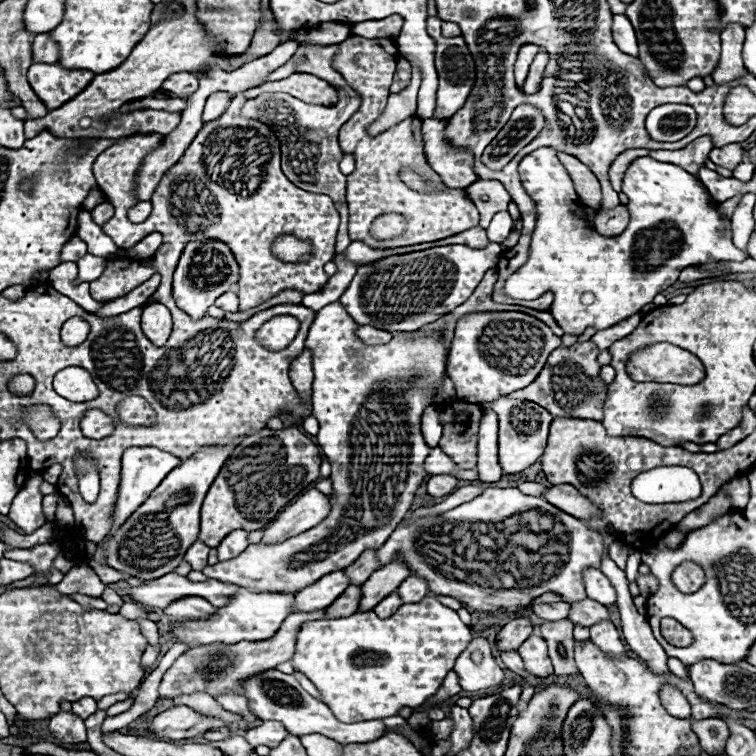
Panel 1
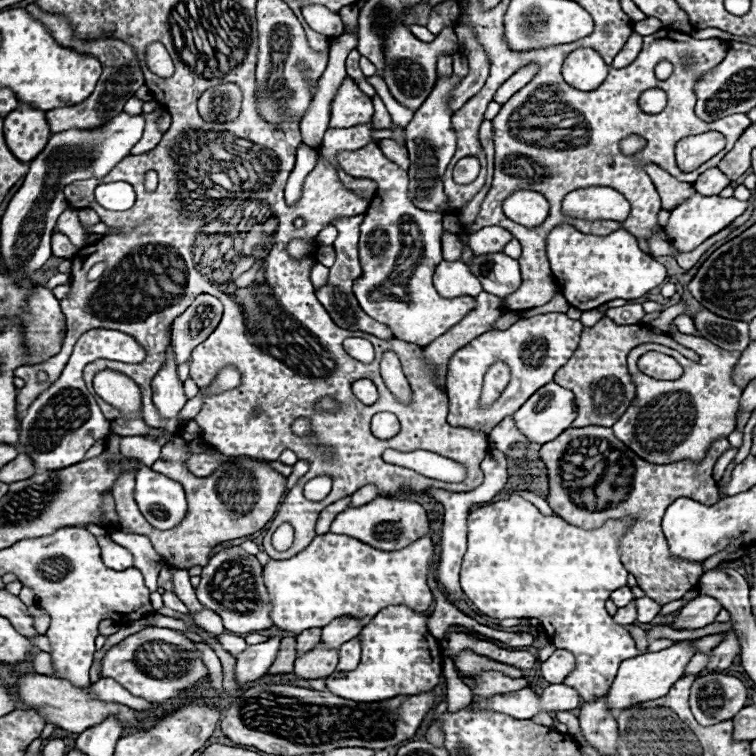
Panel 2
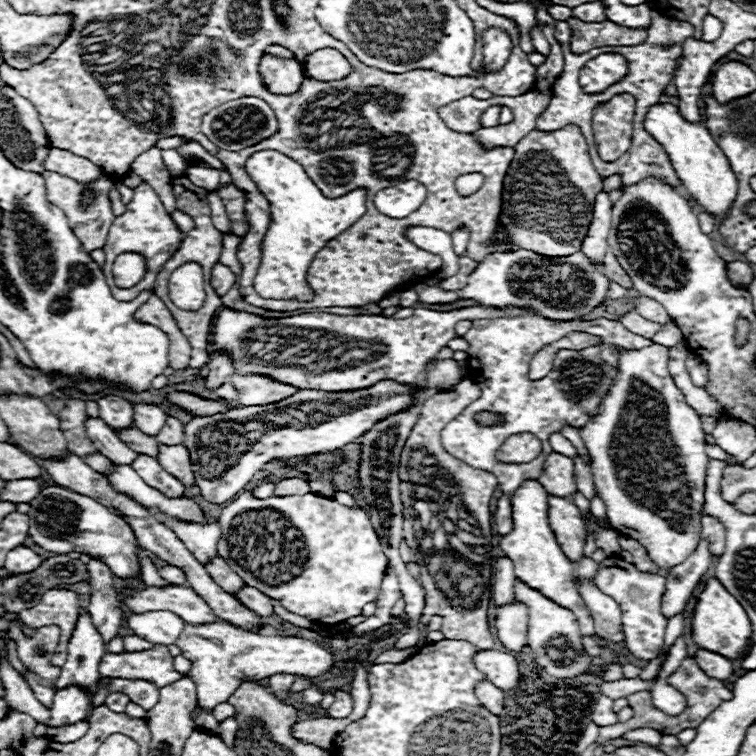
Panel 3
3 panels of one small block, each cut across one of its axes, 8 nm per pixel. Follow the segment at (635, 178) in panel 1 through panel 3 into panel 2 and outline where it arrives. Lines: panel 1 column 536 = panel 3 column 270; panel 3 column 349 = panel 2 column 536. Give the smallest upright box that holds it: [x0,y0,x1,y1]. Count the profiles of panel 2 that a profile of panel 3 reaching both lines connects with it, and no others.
[502,190,548,228]

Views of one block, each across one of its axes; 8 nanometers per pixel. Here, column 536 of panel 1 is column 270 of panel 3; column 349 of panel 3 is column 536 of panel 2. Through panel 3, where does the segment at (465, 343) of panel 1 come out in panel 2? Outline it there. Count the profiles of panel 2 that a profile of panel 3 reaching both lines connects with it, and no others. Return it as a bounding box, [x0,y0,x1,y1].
[446,312,584,434]

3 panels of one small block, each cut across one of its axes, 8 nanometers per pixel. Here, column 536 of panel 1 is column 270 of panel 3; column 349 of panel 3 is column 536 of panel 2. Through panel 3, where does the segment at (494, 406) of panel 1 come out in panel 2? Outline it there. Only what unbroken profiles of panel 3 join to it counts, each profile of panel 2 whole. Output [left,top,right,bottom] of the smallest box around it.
[514,382,574,444]

